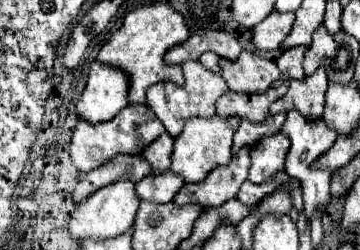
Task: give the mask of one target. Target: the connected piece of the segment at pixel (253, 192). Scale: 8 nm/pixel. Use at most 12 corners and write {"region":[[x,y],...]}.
{"region":[[285,170],[273,181],[255,185],[245,181],[237,199],[243,205],[255,205],[277,185],[287,181]]}

